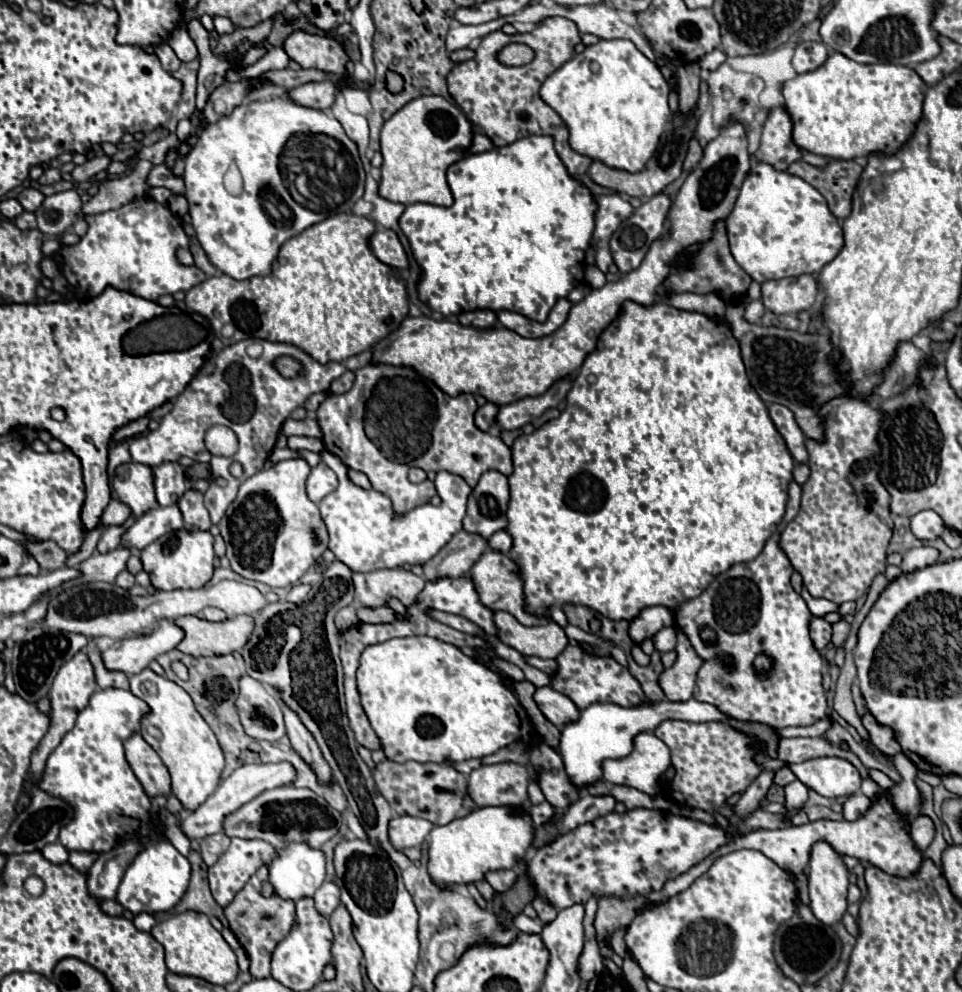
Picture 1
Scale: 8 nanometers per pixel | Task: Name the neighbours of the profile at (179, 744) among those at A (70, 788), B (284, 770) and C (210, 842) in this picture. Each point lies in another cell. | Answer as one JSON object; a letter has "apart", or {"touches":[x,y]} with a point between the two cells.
{"A":{"touches":[146,706]},"B":{"touches":[206,799]},"C":"apart"}

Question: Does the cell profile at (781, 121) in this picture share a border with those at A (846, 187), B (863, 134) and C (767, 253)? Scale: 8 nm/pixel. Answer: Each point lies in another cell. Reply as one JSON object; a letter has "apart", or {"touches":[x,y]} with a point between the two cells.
{"A":{"touches":[791,163]},"B":{"touches":[791,128]},"C":{"touches":[772,166]}}

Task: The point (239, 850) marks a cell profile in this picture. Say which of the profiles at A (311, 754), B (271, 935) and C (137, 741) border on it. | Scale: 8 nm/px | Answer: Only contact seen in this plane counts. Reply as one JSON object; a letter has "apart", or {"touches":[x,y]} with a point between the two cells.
{"A":"apart","B":{"touches":[243,886]},"C":"apart"}

